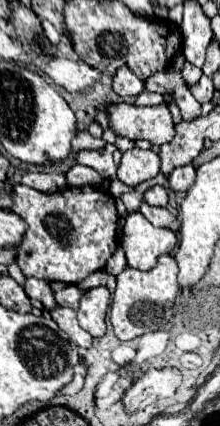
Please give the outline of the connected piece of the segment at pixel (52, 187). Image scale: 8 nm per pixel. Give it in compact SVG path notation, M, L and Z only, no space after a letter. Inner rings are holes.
M23 173L21 183L27 187L33 187L37 191L43 191L43 193L59 191L59 189L67 187L65 175L59 175L59 173Z

